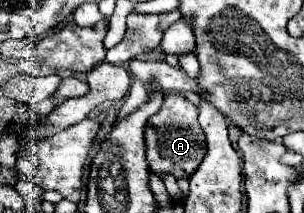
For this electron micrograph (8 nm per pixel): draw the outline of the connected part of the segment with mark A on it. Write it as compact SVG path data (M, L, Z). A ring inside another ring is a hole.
M169 92L165 96L163 108L149 118L145 128L145 144L147 144L147 164L153 174L173 174L175 178L189 178L207 154L205 134L197 122L197 108L179 92Z

